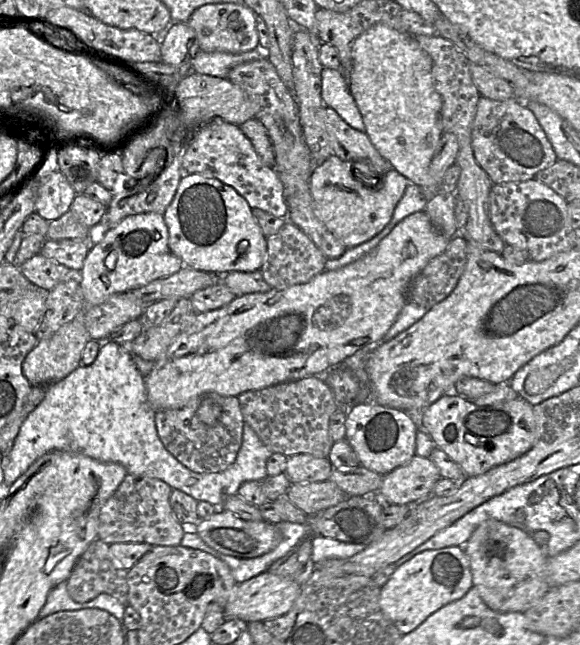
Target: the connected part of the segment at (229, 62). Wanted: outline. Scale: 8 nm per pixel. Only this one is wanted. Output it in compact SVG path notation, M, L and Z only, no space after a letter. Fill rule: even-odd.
M258 45L254 50L243 53L205 52L199 50L191 60L193 71L221 78L228 78L230 71L237 65L269 57L266 47Z

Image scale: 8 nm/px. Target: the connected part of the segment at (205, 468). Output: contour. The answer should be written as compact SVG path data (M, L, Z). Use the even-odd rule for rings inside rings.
M205 392L181 409L156 412L155 423L160 440L179 462L197 473L217 473L234 463L245 422L237 396Z

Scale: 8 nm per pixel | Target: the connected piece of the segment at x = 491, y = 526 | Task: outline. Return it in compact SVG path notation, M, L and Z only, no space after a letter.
M487 520L475 529L463 548L469 560L473 586L485 604L496 612L524 613L550 590L545 577L548 560L545 549L523 530L497 520Z

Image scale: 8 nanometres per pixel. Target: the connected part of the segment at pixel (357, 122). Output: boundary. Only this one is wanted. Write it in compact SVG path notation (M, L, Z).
M322 69L321 96L324 104L334 109L348 125L365 132L362 115L340 69Z

